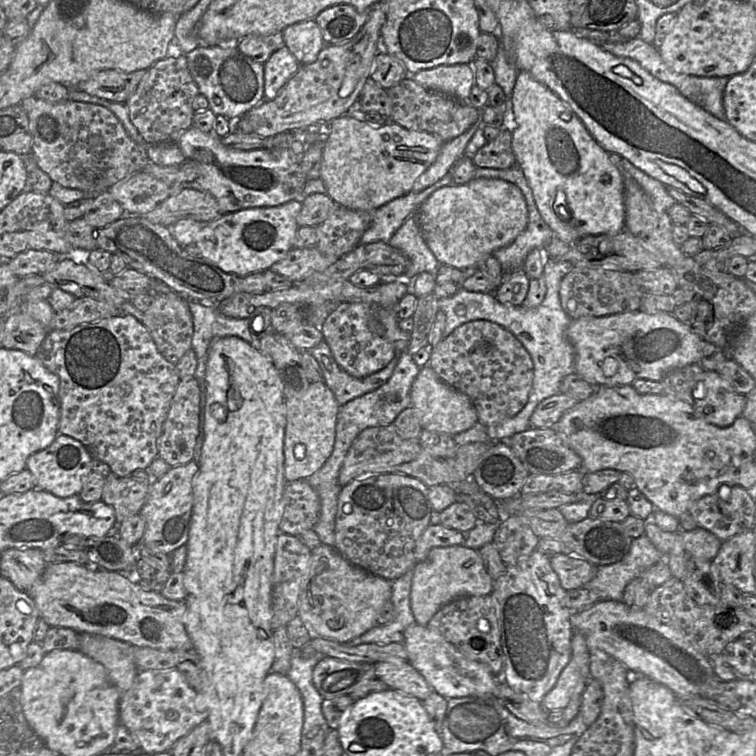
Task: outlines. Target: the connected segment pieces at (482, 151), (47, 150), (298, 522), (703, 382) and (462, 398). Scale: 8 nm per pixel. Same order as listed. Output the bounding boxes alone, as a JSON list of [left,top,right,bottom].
[[474,130,516,169],[20,96,150,195],[279,480,321,536],[693,371,746,428],[411,364,479,436]]

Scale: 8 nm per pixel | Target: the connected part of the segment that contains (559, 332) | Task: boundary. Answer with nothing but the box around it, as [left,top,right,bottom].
[438,260,575,442]

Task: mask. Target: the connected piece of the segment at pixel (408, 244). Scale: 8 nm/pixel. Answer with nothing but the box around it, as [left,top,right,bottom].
[388,215,441,279]

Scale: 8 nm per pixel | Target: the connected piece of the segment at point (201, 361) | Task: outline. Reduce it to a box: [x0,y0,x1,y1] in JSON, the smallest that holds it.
[188,300,260,396]

